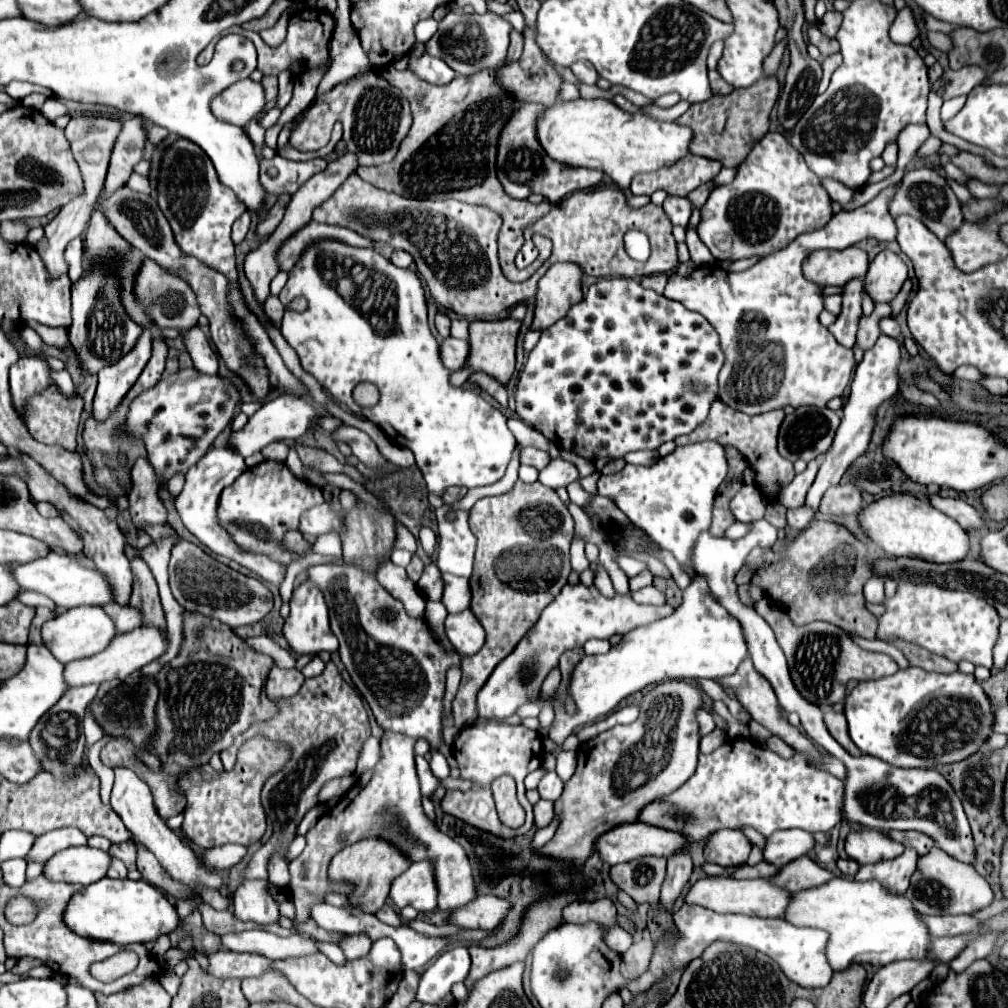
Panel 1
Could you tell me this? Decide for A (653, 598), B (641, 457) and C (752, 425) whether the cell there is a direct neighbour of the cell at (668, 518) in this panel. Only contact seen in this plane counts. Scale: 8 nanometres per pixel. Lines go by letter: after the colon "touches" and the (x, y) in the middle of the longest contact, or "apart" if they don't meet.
A: apart
B: touches (643, 465)
C: touches (702, 440)

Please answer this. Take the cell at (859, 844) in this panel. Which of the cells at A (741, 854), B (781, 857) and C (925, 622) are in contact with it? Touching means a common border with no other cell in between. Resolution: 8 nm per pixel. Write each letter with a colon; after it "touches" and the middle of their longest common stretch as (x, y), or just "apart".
A: apart
B: apart
C: apart

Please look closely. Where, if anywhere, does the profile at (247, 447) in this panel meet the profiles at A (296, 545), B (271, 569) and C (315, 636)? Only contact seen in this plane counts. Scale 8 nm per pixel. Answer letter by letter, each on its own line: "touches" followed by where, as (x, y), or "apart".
A: apart
B: touches (234, 451)
C: apart

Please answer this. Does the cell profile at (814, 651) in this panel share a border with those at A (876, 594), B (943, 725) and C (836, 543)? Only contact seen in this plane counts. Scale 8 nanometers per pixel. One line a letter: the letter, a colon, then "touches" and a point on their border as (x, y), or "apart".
A: apart
B: touches (880, 677)
C: touches (816, 620)

